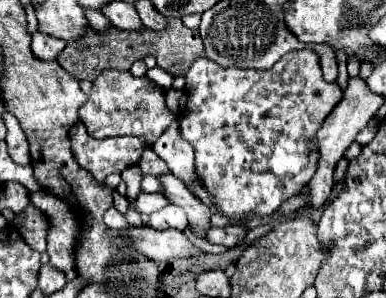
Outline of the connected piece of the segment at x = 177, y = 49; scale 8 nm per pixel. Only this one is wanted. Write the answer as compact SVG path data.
M169 18L169 26L165 30L149 30L143 28L141 32L129 32L129 30L119 30L119 28L111 28L107 32L93 32L91 28L87 30L87 34L65 46L63 54L57 58L59 66L63 66L63 70L67 70L75 80L95 80L103 70L109 68L117 68L117 70L129 70L131 64L135 60L143 60L147 54L155 56L157 66L167 70L171 76L185 76L189 66L203 56L203 42L199 38L197 30L189 30L183 26L183 22L179 18Z

